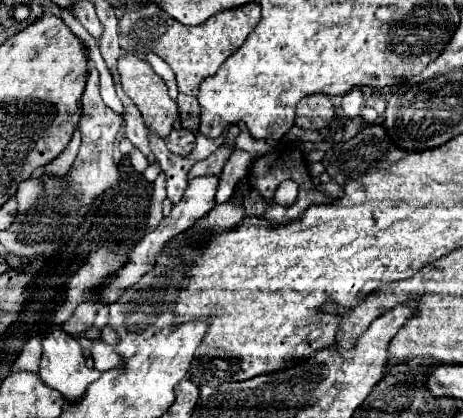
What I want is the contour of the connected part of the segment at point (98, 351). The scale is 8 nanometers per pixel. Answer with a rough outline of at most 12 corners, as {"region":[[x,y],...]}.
{"region":[[96,340],[92,362],[96,370],[120,366],[114,346]]}

